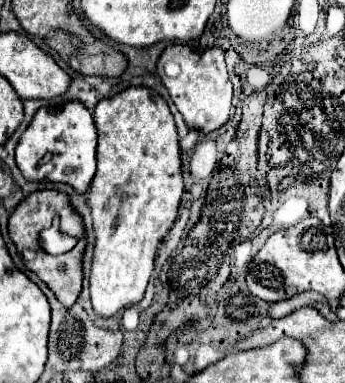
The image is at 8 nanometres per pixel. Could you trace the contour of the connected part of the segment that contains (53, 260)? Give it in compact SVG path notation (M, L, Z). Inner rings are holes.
M77 241L77 245L63 255L51 255L39 249L37 259L27 265L55 293L55 297L59 297L59 301L65 307L75 305L81 293L83 249L85 249L85 241Z

